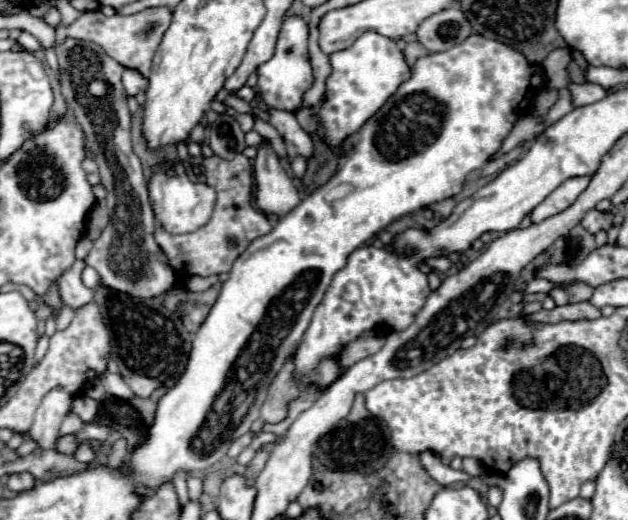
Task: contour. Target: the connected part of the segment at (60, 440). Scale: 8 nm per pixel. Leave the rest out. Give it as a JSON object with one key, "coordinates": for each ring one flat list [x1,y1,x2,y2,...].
{"coordinates":[[68,434,68,436,58,436,58,438,56,438,56,444,54,444,54,450,60,452,60,454,74,456,76,444,78,444,78,442,76,442,76,438,74,438,72,434]]}

